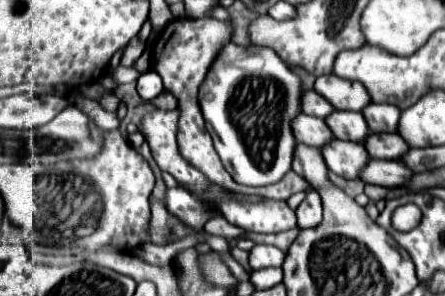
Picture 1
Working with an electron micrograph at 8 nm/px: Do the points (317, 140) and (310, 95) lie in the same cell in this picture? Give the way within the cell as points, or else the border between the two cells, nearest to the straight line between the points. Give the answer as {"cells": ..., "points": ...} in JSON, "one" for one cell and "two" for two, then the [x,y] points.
{"cells":"two","points":[[302,113],[308,114],[310,117],[322,118],[322,121],[327,121]]}

